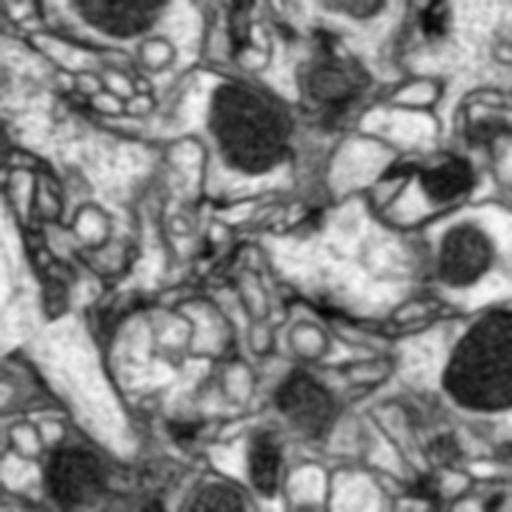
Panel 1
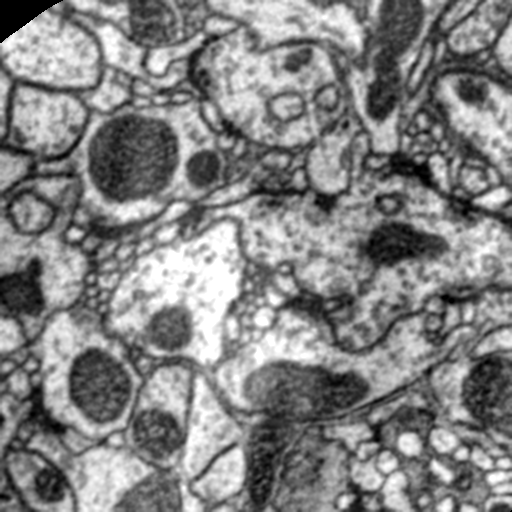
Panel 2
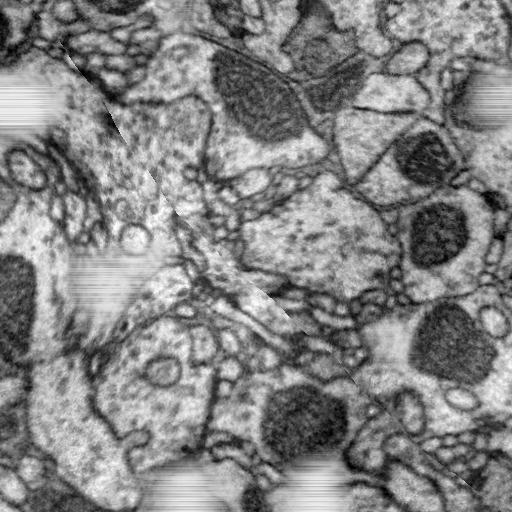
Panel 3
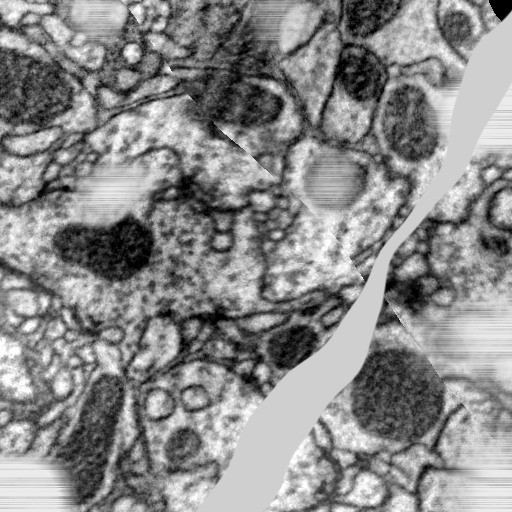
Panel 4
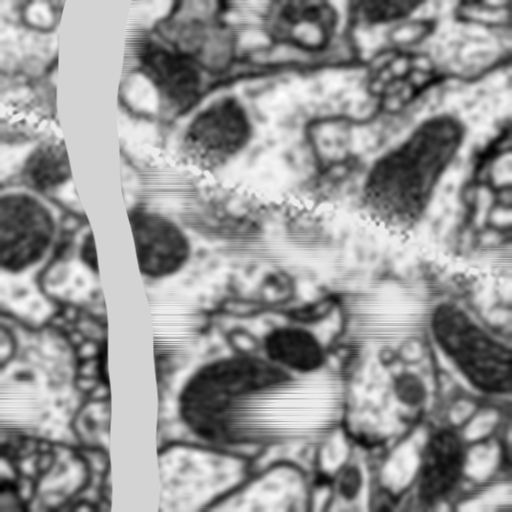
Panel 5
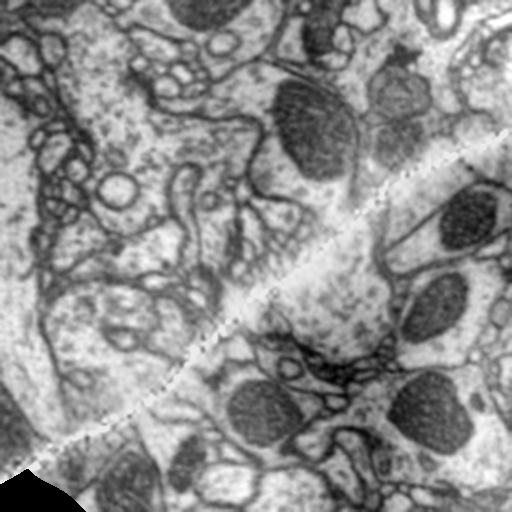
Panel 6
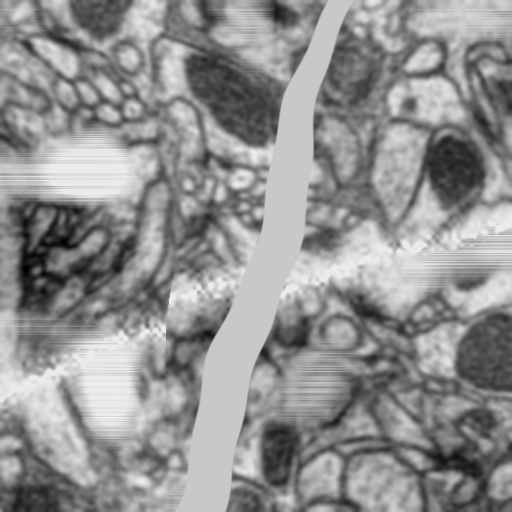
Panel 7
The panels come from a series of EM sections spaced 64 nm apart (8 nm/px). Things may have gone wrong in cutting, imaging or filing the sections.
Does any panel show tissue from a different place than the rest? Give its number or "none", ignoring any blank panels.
none

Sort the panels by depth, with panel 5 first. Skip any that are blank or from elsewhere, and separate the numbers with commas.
5, 4, 2, 3, 6, 1, 7

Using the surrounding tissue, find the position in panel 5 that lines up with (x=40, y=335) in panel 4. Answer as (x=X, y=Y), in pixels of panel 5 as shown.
(x=500, y=228)

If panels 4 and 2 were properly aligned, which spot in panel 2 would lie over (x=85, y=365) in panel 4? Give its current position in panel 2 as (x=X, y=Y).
(x=404, y=127)

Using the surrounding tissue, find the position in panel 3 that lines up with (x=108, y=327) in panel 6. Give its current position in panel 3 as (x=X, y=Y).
(x=154, y=370)

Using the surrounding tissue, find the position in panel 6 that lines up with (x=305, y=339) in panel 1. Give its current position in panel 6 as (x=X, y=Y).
(x=286, y=369)

